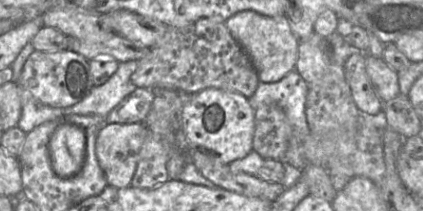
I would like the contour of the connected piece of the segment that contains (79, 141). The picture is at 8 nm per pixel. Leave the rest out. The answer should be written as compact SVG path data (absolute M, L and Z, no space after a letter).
M73 124L60 125L50 138L49 152L57 176L75 176L81 171L86 158L85 131Z

